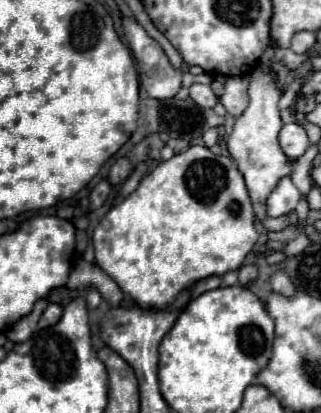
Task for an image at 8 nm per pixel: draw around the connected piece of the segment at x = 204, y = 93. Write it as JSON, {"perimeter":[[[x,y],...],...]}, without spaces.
{"perimeter":[[[194,83],[190,87],[190,97],[200,105],[200,107],[214,107],[218,97],[214,95],[214,91],[210,89],[210,85],[202,85],[202,83]]]}

